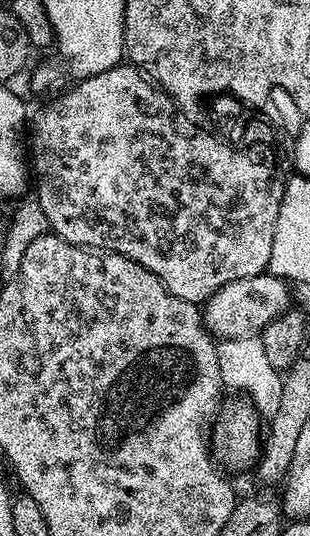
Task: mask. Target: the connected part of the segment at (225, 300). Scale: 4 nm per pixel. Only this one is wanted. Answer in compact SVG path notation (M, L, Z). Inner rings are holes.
M269 271L252 275L248 279L236 279L220 287L216 295L204 302L203 324L211 336L219 340L230 340L261 332L268 323L272 323L291 308L290 289L291 286L287 282Z

